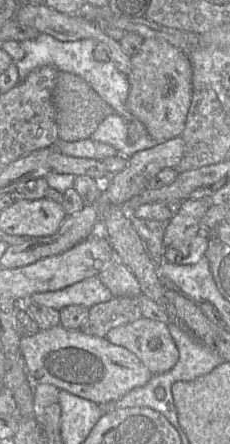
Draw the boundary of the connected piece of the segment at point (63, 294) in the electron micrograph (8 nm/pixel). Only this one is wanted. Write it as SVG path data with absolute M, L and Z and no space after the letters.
M91 276L57 291L33 294L27 302L60 311L70 305L82 305L90 308L113 298L114 295L100 281L98 276Z

